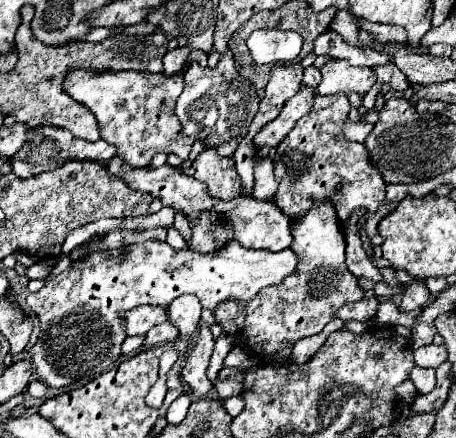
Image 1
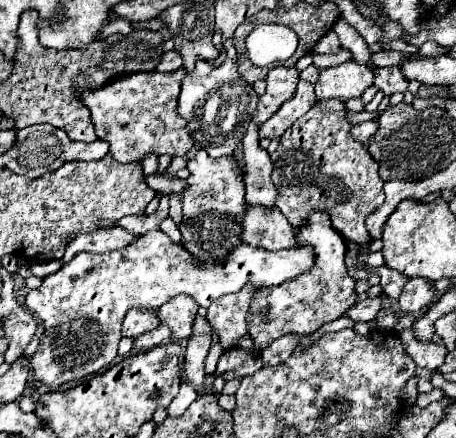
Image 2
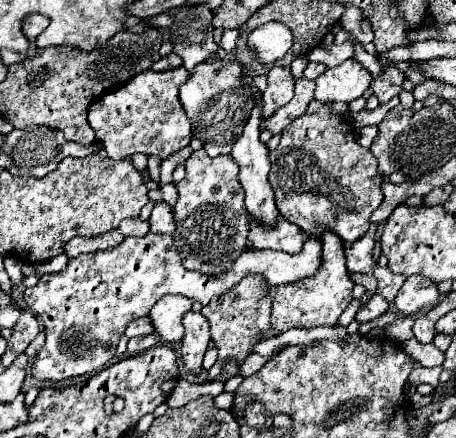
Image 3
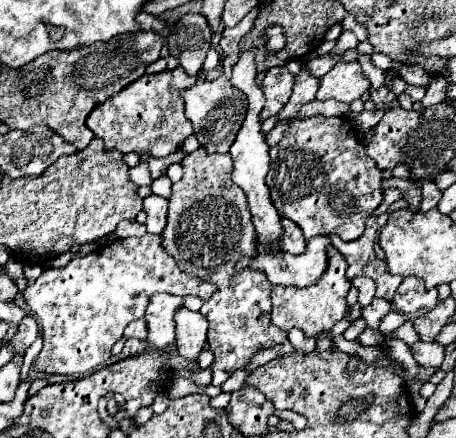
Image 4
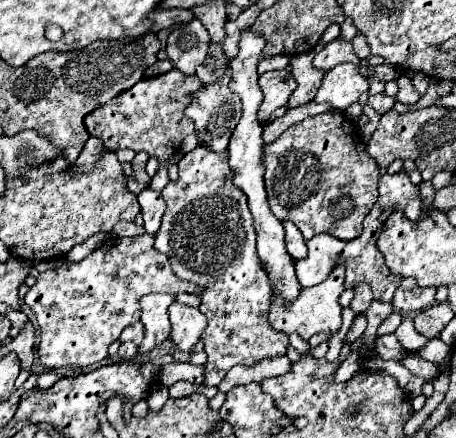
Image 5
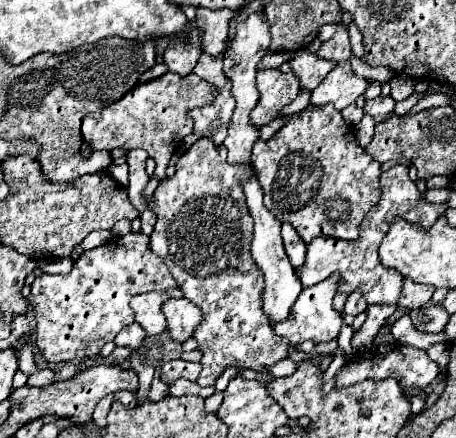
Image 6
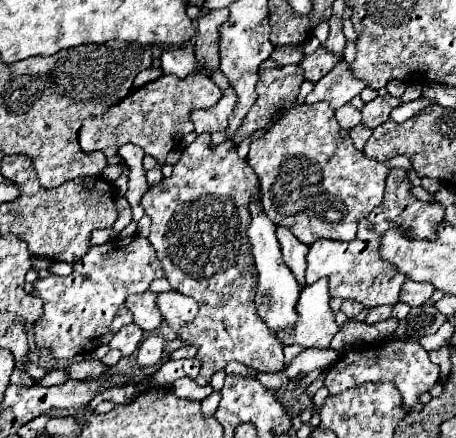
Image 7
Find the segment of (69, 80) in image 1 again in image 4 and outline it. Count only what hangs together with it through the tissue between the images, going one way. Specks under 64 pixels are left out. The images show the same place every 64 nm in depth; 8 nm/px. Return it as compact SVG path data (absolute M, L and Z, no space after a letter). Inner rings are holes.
M174 68L160 74L144 74L122 88L116 96L110 96L104 104L96 106L86 124L96 138L104 140L108 152L118 150L122 154L136 152L166 158L178 152L184 140L192 134L192 124L184 116L184 100L180 90L192 86L194 82L196 78L188 76L184 68Z

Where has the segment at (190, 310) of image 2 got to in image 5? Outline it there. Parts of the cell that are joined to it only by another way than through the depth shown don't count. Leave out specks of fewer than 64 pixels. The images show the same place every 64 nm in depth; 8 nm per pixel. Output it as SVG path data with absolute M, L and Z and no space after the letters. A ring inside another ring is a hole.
M148 294L144 300L140 300L142 308L142 324L146 330L146 336L140 344L139 354L146 354L152 348L160 346L170 338L170 318L168 318L168 306L176 302L176 296L170 294Z

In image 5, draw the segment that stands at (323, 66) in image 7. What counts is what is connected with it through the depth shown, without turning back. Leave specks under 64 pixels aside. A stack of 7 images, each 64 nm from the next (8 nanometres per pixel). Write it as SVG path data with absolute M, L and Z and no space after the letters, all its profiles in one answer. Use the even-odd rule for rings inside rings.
M306 52L306 54L300 54L300 56L292 56L290 58L290 66L292 66L292 76L296 80L296 90L292 92L290 100L288 100L288 108L296 108L296 106L302 106L310 100L314 100L316 96L316 90L322 82L322 76L324 72L314 68L312 66L312 58L314 58L314 52Z

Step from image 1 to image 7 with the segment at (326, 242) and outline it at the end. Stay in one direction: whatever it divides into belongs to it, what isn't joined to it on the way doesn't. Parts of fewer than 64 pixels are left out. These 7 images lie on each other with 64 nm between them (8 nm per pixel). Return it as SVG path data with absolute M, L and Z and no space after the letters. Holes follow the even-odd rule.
M318 280L316 284L310 284L310 286L304 286L302 288L302 294L298 298L298 304L296 304L296 314L298 314L298 320L294 322L292 328L288 328L282 336L278 332L278 338L284 342L284 344L302 344L302 346L308 346L308 348L328 348L330 340L334 338L334 334L338 332L338 324L334 320L334 312L330 308L330 290L328 290L328 280Z

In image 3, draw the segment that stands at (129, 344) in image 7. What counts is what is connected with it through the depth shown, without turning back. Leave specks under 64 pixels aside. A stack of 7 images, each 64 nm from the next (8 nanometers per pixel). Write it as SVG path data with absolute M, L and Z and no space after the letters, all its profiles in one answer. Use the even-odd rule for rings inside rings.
M142 316L142 318L134 318L132 322L128 322L124 334L128 338L134 338L134 336L146 336L146 334L152 334L154 332L154 326L152 326L152 320L150 316Z

